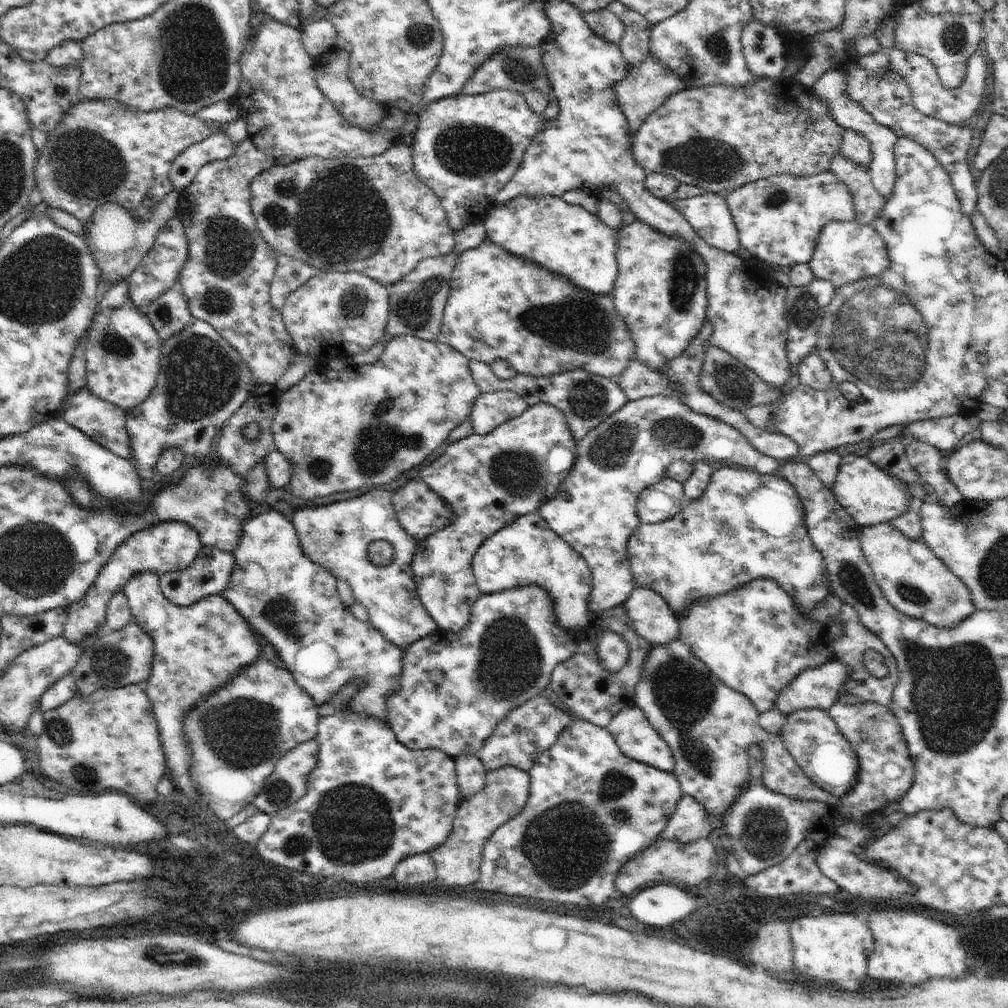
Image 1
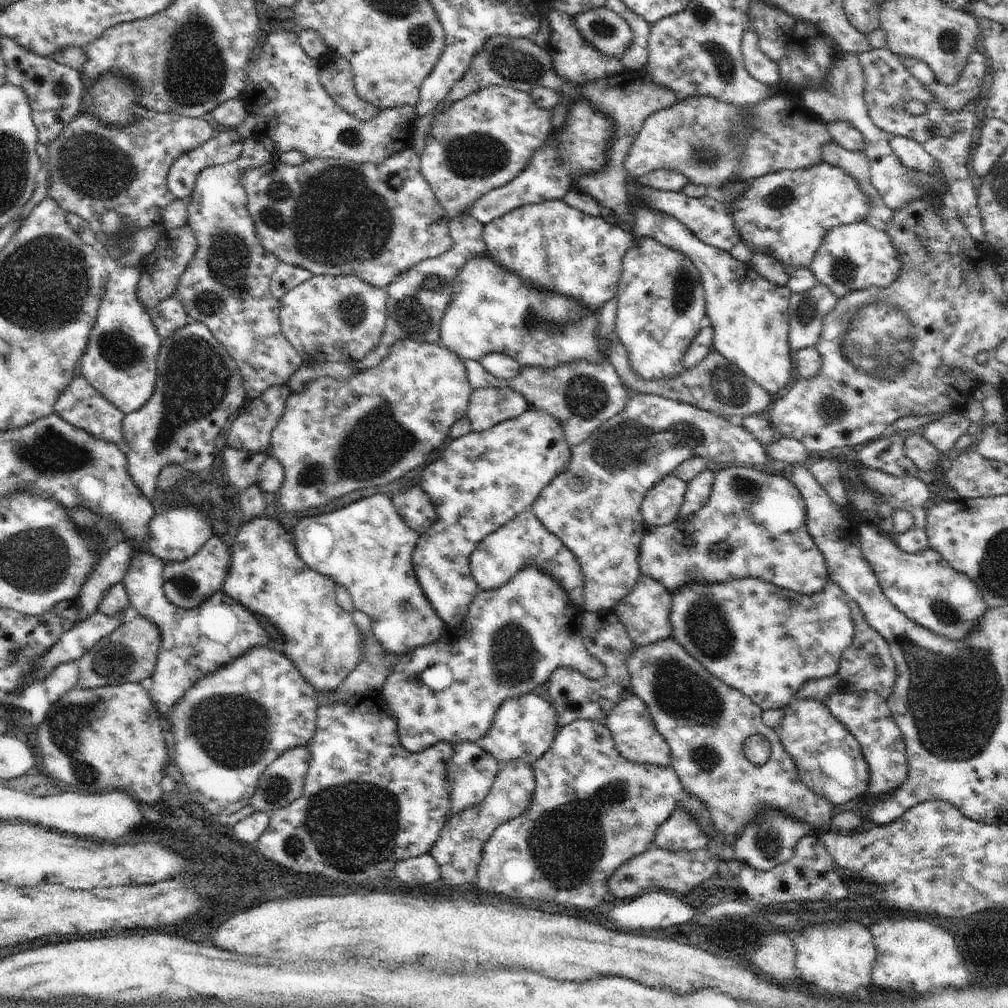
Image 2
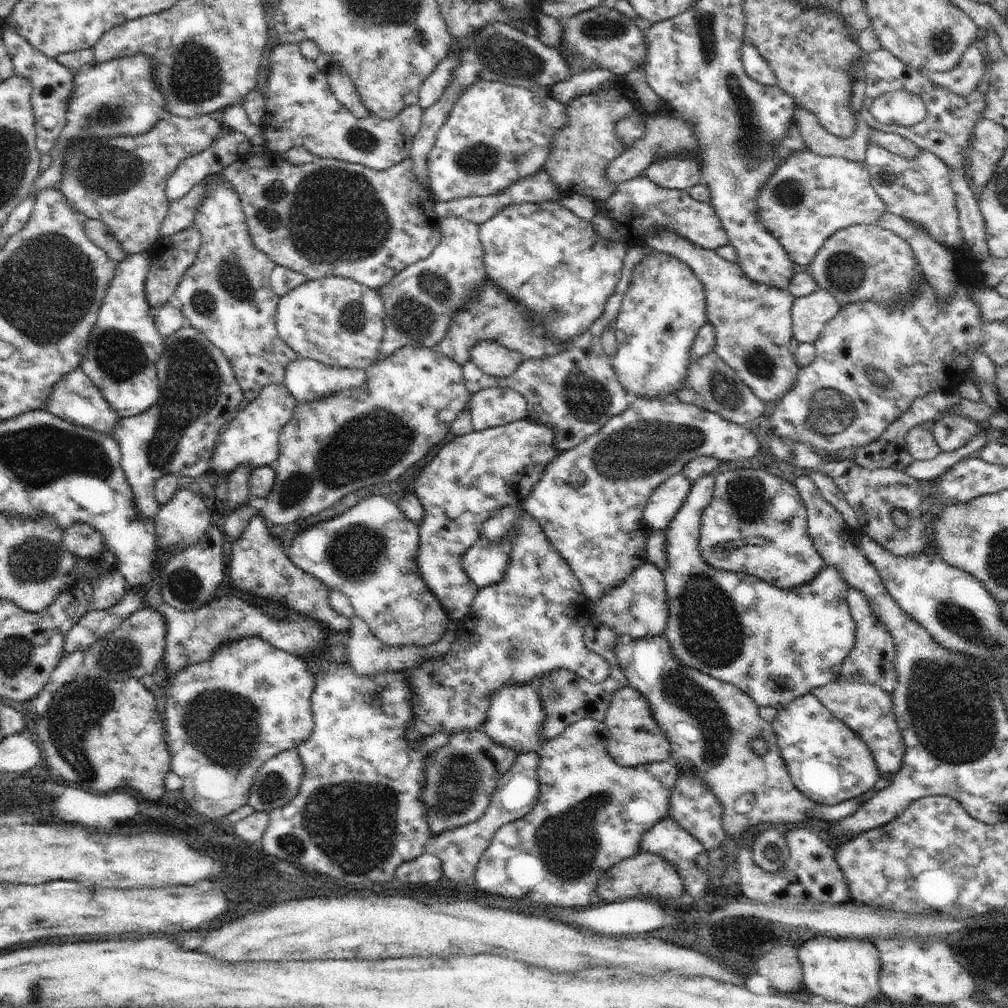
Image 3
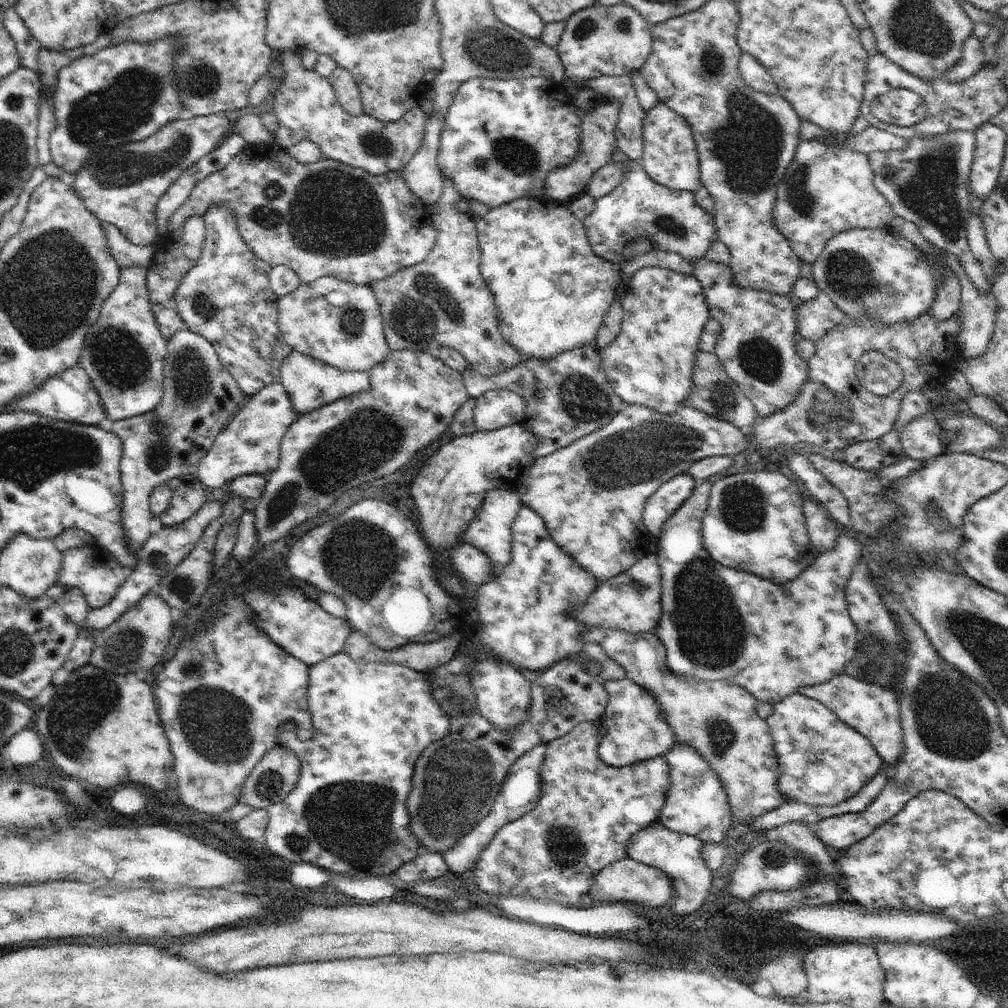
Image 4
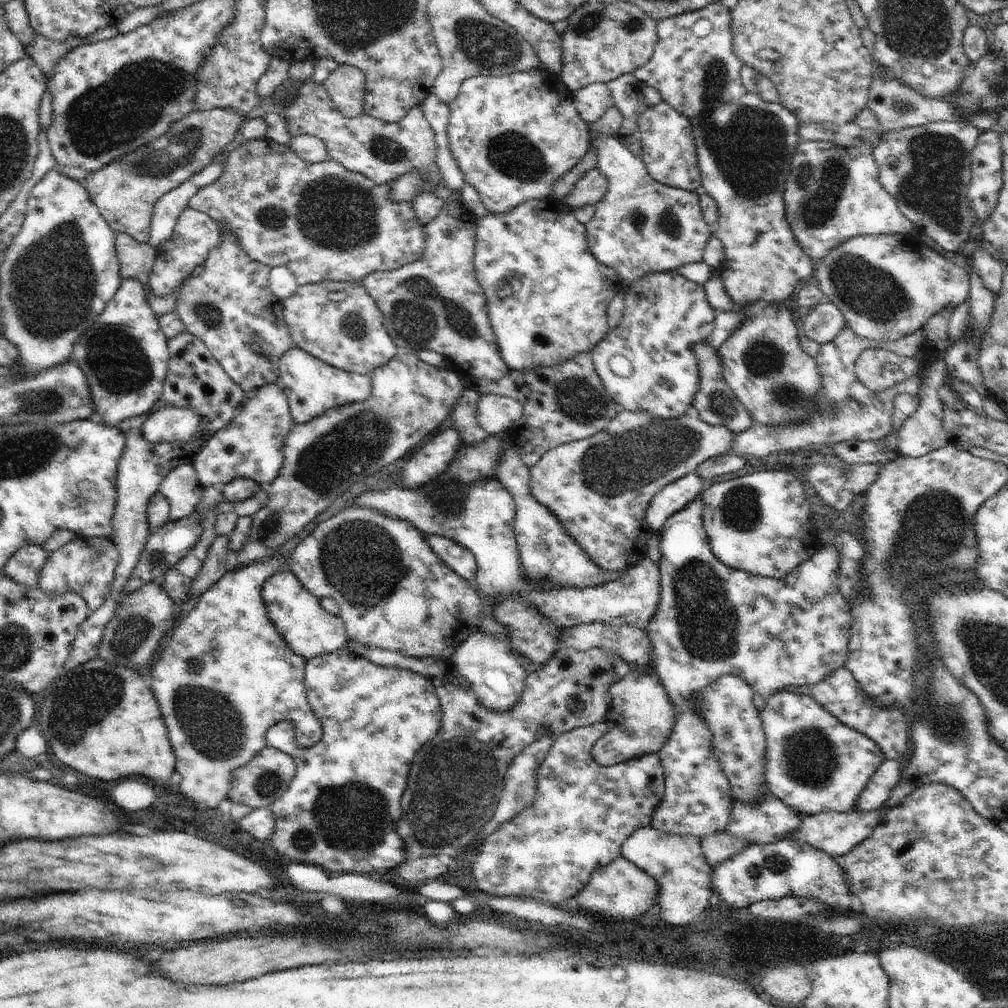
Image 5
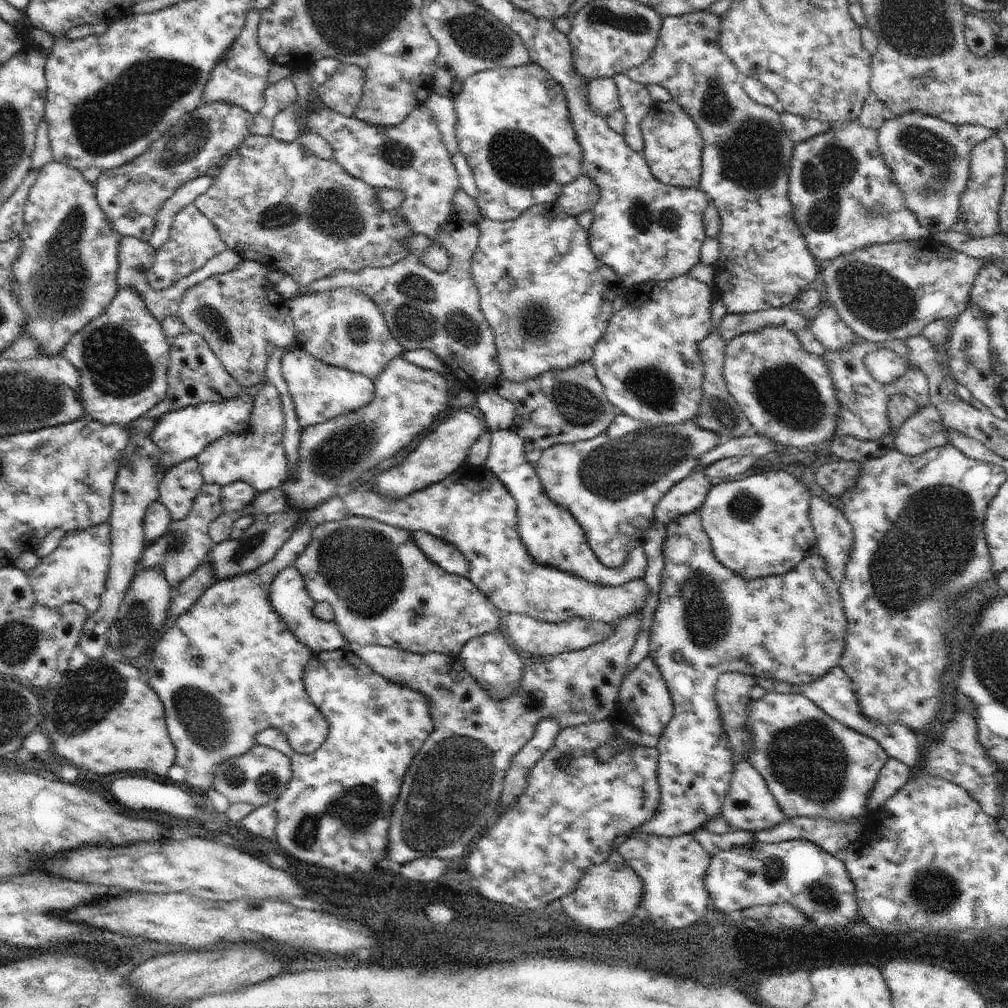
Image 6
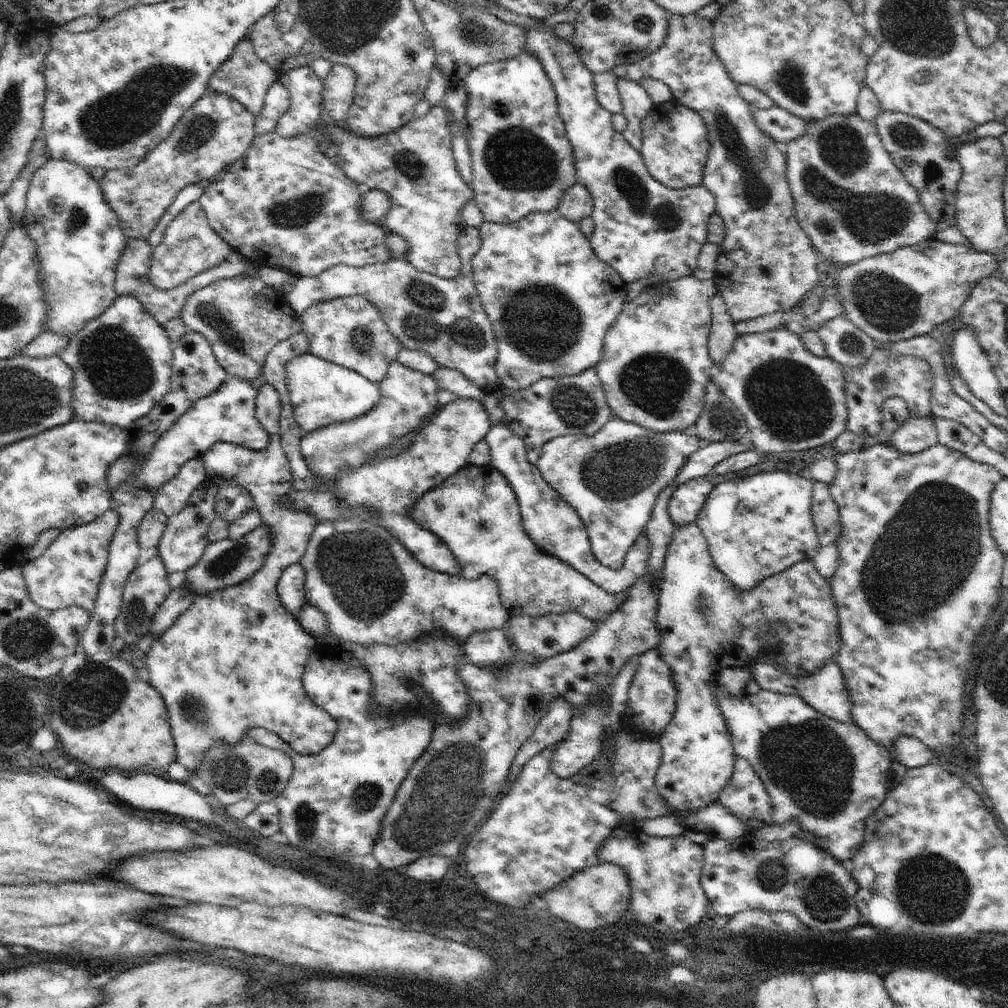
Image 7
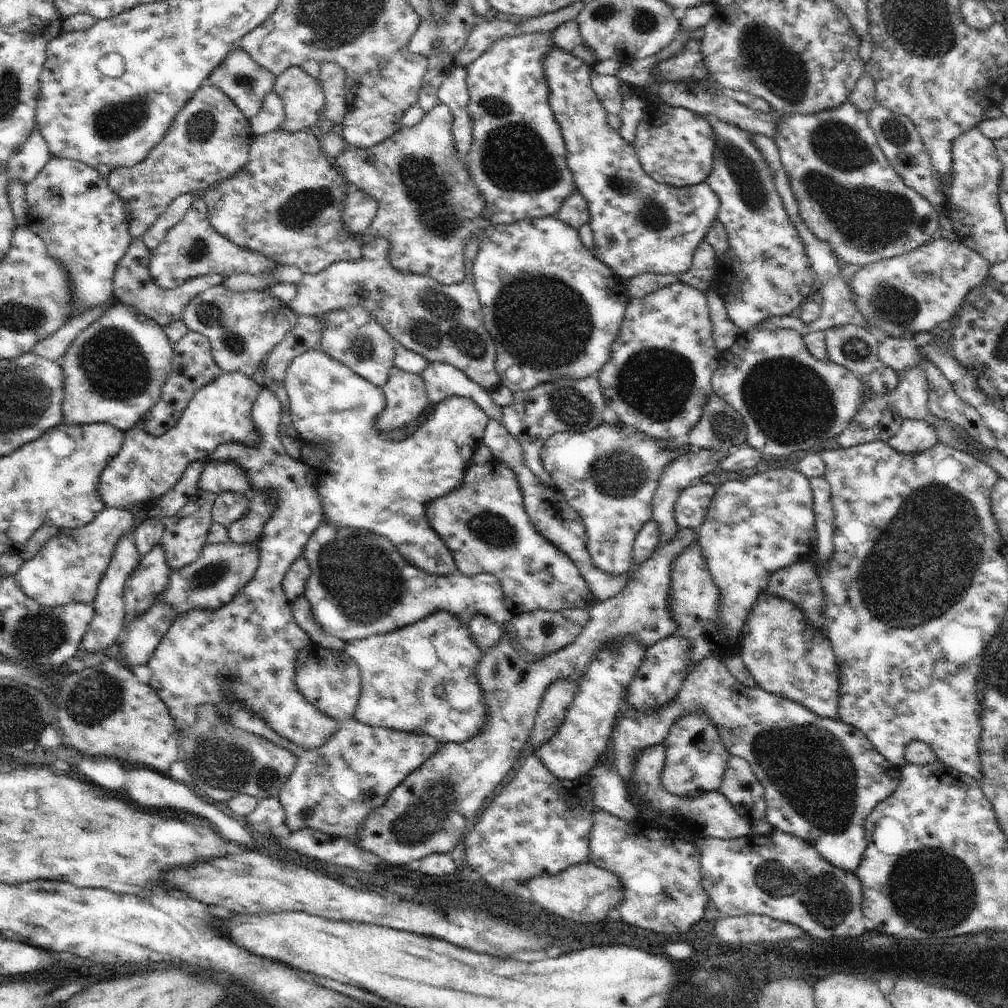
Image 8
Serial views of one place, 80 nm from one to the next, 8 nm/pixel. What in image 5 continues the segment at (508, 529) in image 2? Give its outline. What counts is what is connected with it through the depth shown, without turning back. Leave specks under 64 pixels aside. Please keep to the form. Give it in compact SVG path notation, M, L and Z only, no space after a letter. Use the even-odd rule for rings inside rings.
M423 535L428 548L461 578L468 581L476 579L476 558L474 554L458 542L438 535Z

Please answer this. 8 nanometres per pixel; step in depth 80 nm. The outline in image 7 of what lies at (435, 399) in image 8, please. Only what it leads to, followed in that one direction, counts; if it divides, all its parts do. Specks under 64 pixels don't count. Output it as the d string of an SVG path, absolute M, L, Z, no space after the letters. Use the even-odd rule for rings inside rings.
M440 367L432 376L439 382L440 407L454 402L456 399L473 398L481 402L486 394L473 382L470 382L459 370Z

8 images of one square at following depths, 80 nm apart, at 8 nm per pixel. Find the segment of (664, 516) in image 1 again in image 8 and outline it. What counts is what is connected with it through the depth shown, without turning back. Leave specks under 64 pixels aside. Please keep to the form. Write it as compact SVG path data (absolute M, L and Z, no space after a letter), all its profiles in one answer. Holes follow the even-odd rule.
M698 481L688 485L676 499L674 516L677 525L682 529L697 529L710 506L710 501L717 487L711 483Z

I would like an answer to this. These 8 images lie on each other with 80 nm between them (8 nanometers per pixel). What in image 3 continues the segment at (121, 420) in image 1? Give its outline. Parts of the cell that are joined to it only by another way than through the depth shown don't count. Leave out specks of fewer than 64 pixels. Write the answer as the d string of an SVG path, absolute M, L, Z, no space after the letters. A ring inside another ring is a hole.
M80 367L70 372L67 376L62 376L60 382L54 386L44 411L50 412L50 414L71 424L92 428L93 430L112 435L114 426L116 426L118 420L121 420L121 417L110 408L100 390L96 390L96 386L92 386L92 382L88 382L88 384L86 382L88 382L88 376L84 374Z

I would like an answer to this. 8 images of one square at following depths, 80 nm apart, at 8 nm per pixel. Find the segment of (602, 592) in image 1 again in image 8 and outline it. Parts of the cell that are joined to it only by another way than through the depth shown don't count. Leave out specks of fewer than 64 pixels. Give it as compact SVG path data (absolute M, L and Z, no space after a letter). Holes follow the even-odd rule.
M602 423L584 433L553 434L544 442L541 450L543 469L552 477L555 488L568 501L568 504L580 515L586 527L586 546L597 569L611 575L621 575L631 567L633 548L637 534L652 519L653 496L663 470L684 451L677 451L665 445L665 439L643 437L642 432L628 426L620 428L612 423Z

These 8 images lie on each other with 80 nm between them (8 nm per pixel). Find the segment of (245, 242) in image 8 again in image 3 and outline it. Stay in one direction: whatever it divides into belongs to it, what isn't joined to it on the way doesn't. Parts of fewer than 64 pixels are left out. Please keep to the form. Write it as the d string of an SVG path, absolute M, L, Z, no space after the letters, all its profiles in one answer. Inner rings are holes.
M267 151L262 158L244 154L232 165L210 174L210 178L230 182L232 190L240 196L254 246L275 265L300 272L307 280L334 276L350 278L370 289L380 289L408 266L428 258L442 240L438 216L433 212L432 192L416 180L411 157L388 170L376 172L360 164L322 157L294 166L280 154ZM202 180L184 198L172 202L167 216L162 222L160 238L177 234L193 224L196 208L200 206L200 202L204 198L204 192L206 192L206 182Z

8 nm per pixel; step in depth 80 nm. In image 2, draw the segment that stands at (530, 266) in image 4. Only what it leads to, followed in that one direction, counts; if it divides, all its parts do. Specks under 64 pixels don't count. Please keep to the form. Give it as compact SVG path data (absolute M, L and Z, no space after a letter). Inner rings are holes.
M564 200L514 208L484 225L482 238L488 258L492 258L498 268L502 266L510 274L516 274L516 278L520 278L524 286L528 284L532 288L532 284L540 284L544 288L550 288L552 294L556 292L564 298L572 298L577 308L588 315L601 310L606 302L617 296L618 282L622 278L622 262L634 242L632 232L624 231L619 225L610 225L601 217L592 218L578 208L568 206Z

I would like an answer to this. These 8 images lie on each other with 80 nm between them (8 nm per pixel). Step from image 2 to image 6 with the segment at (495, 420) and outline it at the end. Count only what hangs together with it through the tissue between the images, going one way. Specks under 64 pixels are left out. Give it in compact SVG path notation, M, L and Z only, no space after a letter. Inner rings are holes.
M493 389L478 394L477 406L484 414L490 432L510 429L516 418L516 408L508 400L500 397Z

